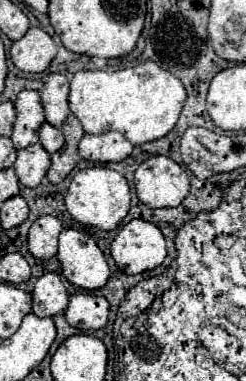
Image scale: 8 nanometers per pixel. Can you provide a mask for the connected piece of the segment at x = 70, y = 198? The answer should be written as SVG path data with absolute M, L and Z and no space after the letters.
M93 166L93 168L79 170L73 176L65 194L65 206L75 222L103 228L103 230L117 228L117 224L120 224L129 212L129 202L131 202L131 190L127 180L119 172L107 166Z

